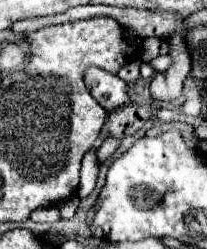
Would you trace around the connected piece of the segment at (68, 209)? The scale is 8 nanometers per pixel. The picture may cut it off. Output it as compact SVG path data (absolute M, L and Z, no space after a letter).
M74 195L74 197L66 199L66 201L60 201L60 203L56 205L58 211L60 211L60 217L62 217L62 219L72 219L74 213L76 213L76 209L78 209L78 203L80 203L78 195Z

